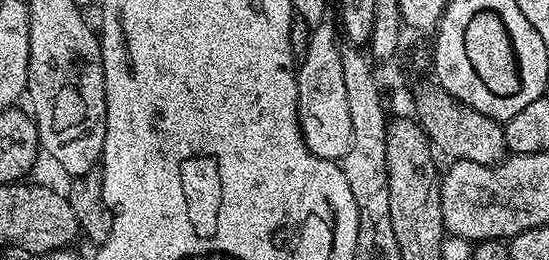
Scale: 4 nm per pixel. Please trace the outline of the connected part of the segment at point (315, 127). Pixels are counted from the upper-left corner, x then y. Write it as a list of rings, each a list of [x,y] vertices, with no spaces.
[[[324,19],[312,28],[307,54],[299,61],[298,117],[306,146],[319,158],[339,161],[352,142],[349,101],[346,98],[344,67],[341,64],[339,31],[336,24]]]

